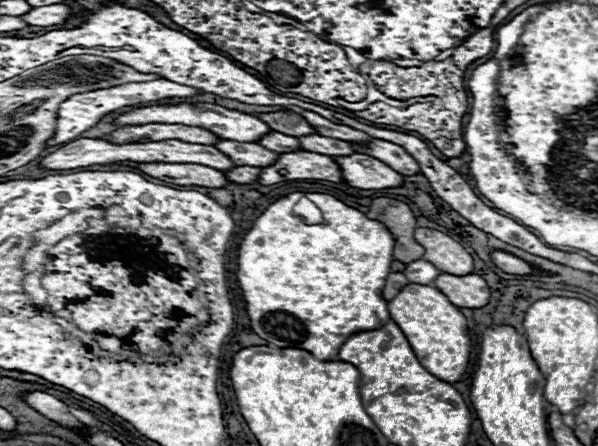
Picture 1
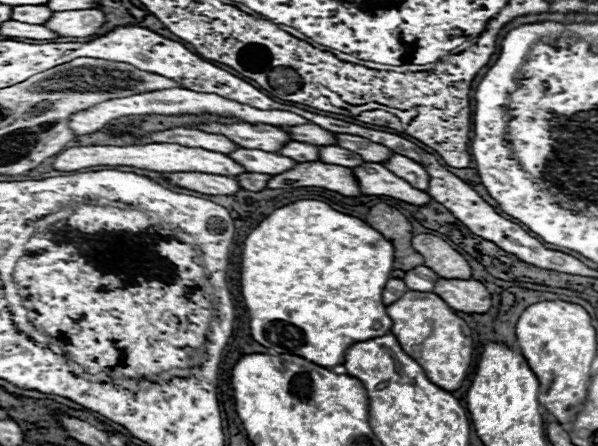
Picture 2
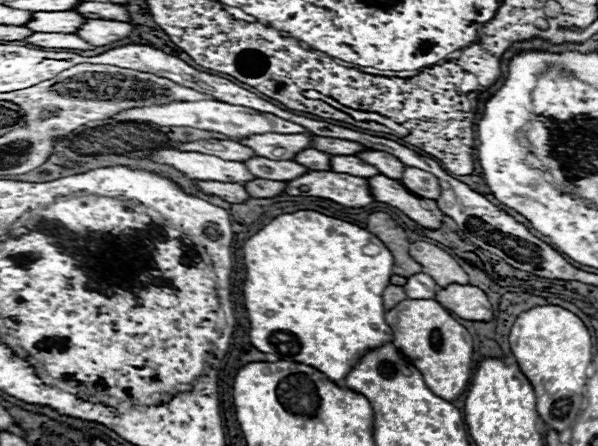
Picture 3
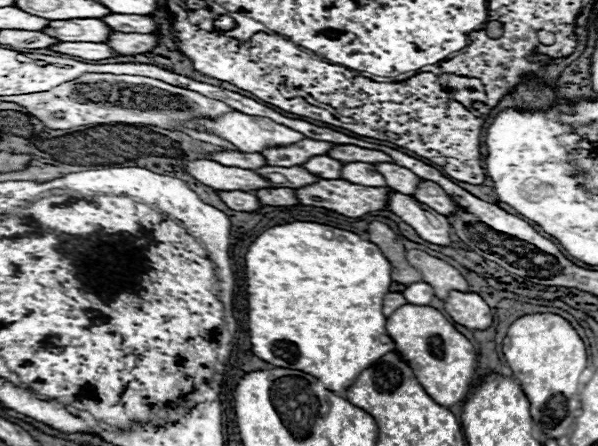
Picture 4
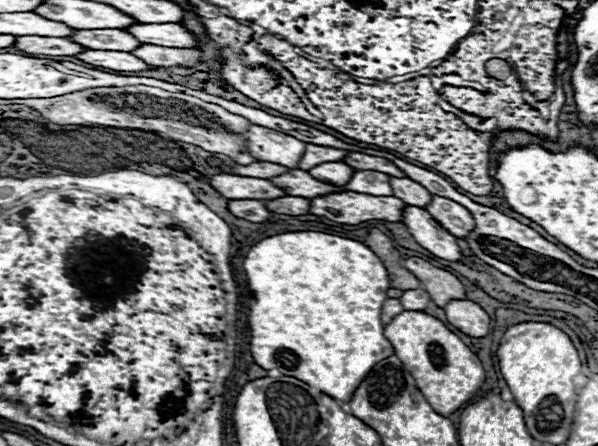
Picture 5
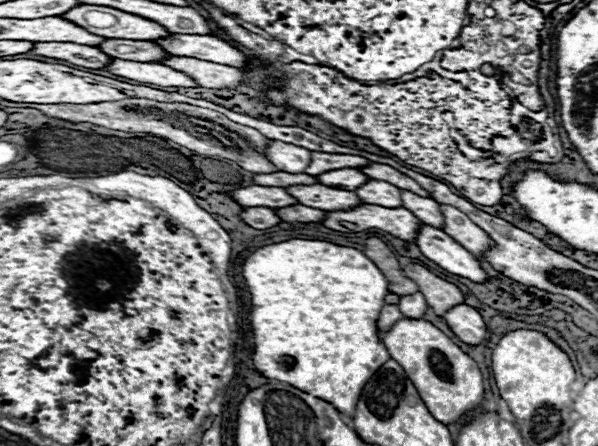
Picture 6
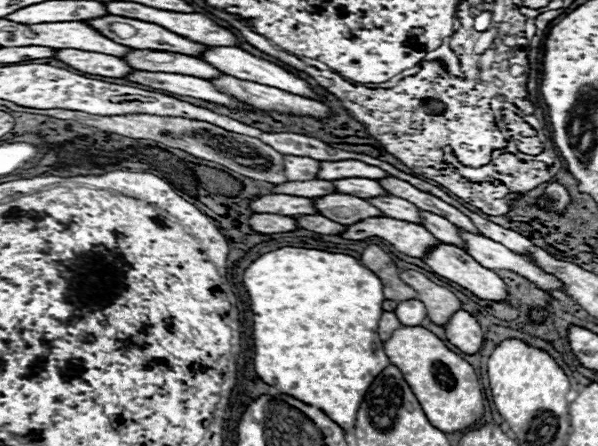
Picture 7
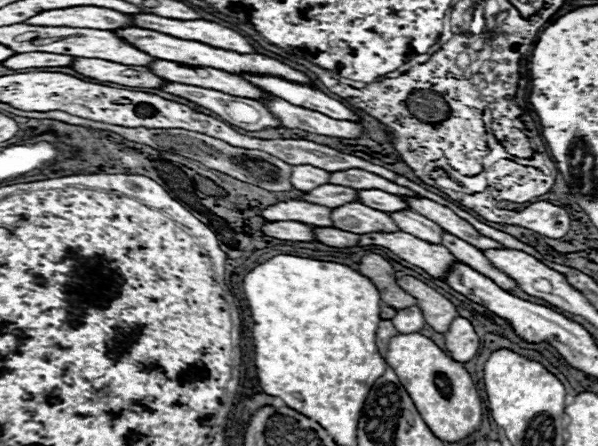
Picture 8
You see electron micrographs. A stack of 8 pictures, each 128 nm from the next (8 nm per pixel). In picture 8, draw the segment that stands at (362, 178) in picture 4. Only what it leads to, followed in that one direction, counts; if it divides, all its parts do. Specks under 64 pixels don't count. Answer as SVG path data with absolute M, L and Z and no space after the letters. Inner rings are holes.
M410 208L406 212L390 212L390 218L398 224L400 230L404 230L416 238L422 238L432 244L440 244L440 240L442 240L440 226L434 224L432 220L426 220L426 216L414 212Z

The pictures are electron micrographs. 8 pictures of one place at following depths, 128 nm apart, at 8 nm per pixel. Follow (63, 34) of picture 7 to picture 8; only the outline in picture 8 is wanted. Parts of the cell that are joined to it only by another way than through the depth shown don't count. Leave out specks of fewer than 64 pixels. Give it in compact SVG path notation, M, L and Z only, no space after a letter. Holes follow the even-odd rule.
M62 28L62 32L66 32L62 40L46 40L38 52L102 58L130 66L148 66L154 60L152 56L146 56L146 52L140 52L114 36L114 32L98 32L94 28Z

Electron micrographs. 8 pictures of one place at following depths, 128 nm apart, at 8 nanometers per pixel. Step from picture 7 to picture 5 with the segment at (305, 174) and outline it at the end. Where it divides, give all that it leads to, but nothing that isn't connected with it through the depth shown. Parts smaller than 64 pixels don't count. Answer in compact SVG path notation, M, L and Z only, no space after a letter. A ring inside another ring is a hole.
M250 124L246 132L246 150L264 162L274 162L286 168L298 168L298 160L304 154L304 142L288 136L284 132L274 132L270 128L262 128Z

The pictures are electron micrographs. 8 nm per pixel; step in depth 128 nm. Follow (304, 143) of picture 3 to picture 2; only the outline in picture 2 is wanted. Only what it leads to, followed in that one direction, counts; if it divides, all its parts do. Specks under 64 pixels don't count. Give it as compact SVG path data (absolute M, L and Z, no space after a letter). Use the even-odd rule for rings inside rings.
M202 122L194 128L200 128L210 134L224 134L234 144L242 148L258 148L264 152L278 152L282 144L290 140L288 132L282 132L280 128L268 126L268 124L222 124L222 122Z

